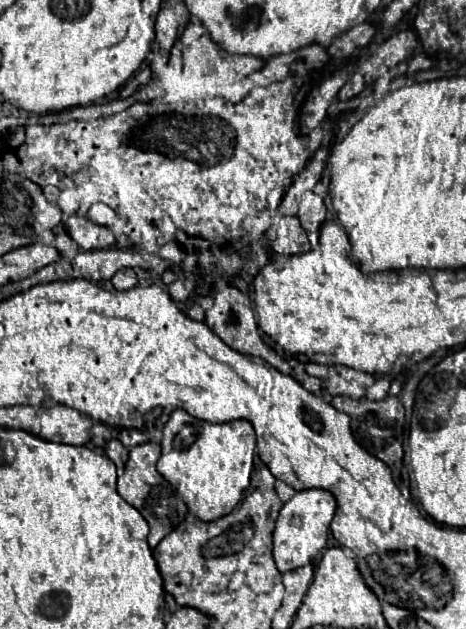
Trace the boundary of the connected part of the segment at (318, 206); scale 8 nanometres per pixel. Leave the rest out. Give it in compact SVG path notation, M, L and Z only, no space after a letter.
M306 191L300 199L298 219L300 219L304 231L318 231L322 227L322 223L326 221L326 205L324 205L322 197L312 191Z

